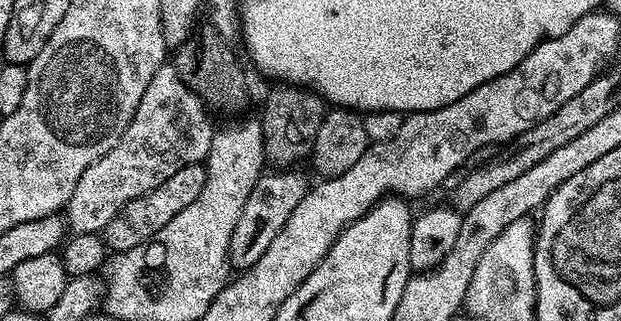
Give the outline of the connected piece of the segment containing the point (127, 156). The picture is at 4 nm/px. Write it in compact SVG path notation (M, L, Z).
M169 66L157 72L151 82L147 82L147 90L143 90L143 98L139 98L139 106L119 142L98 161L88 166L79 178L78 185L70 195L69 201L63 208L63 215L68 221L67 228L73 234L104 233L107 222L115 218L124 204L131 198L139 198L159 186L159 182L167 182L171 174L183 170L183 166L200 164L211 150L211 142L215 135L215 124L209 121L210 109L204 100L192 92L177 76L177 69Z

